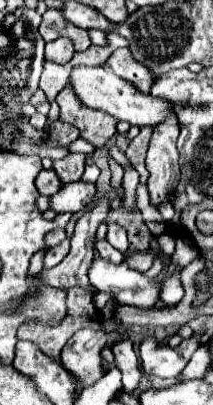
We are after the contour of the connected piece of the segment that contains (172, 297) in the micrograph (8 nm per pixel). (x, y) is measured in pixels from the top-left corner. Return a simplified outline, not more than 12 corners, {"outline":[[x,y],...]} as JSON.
{"outline":[[179,274],[165,280],[161,300],[175,306],[183,298]]}

